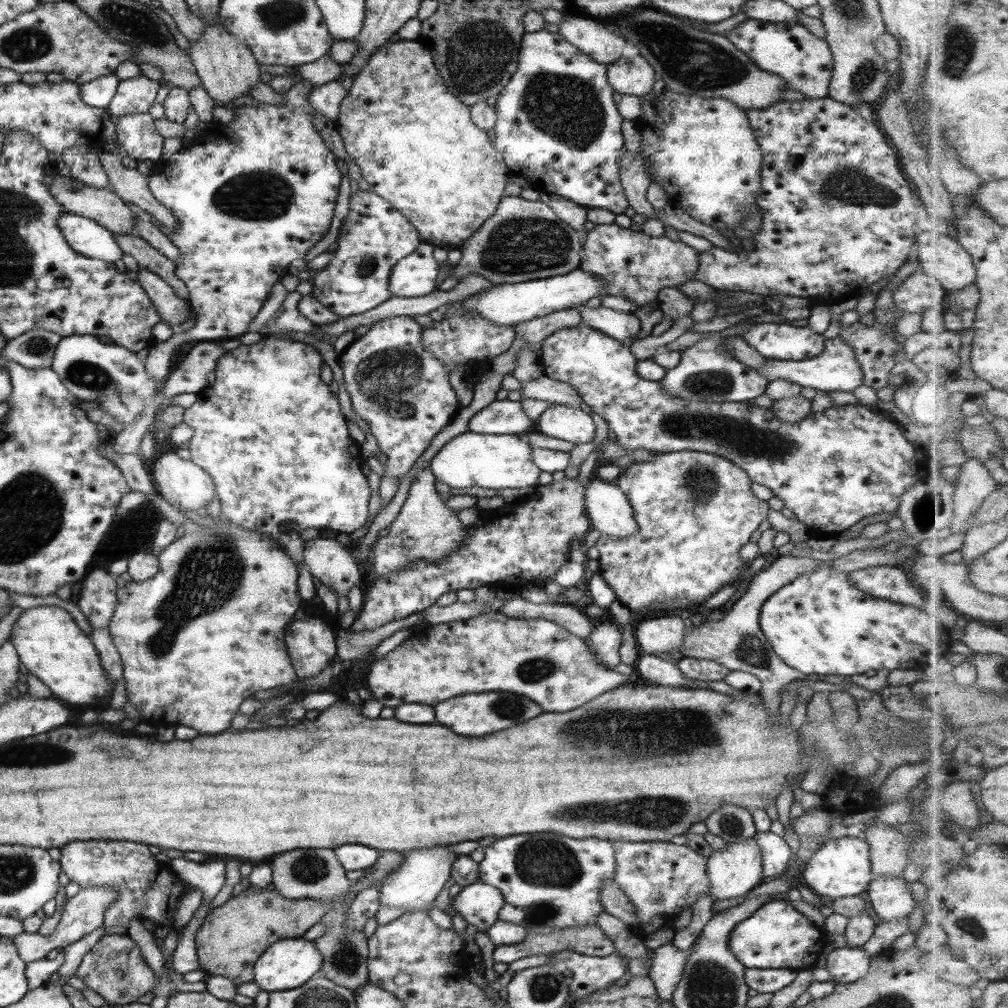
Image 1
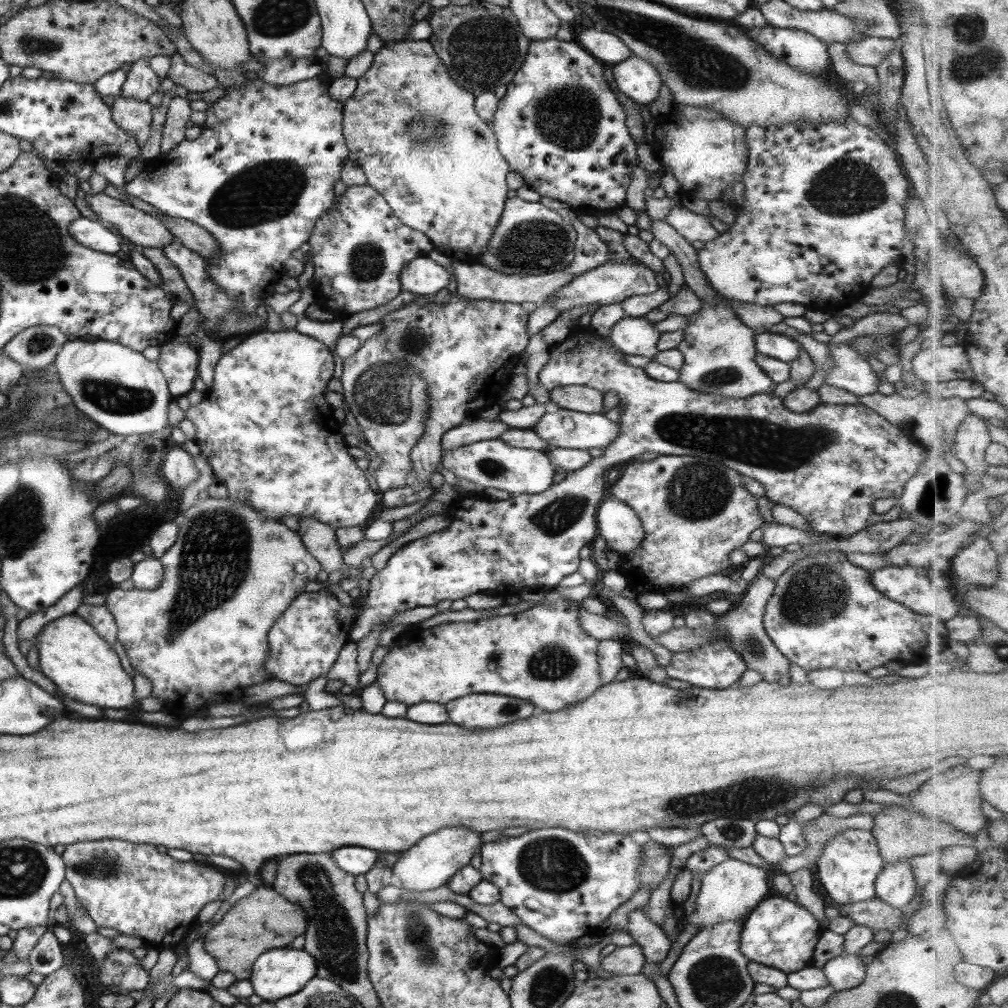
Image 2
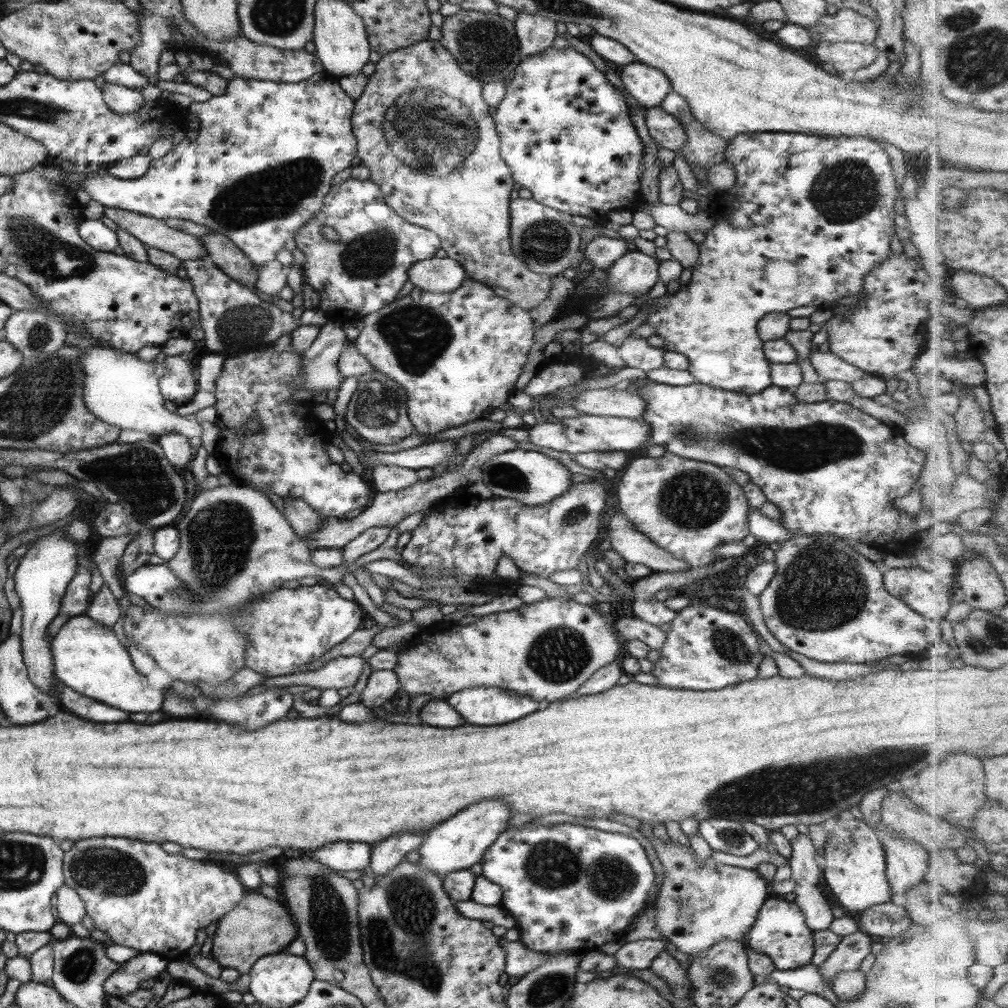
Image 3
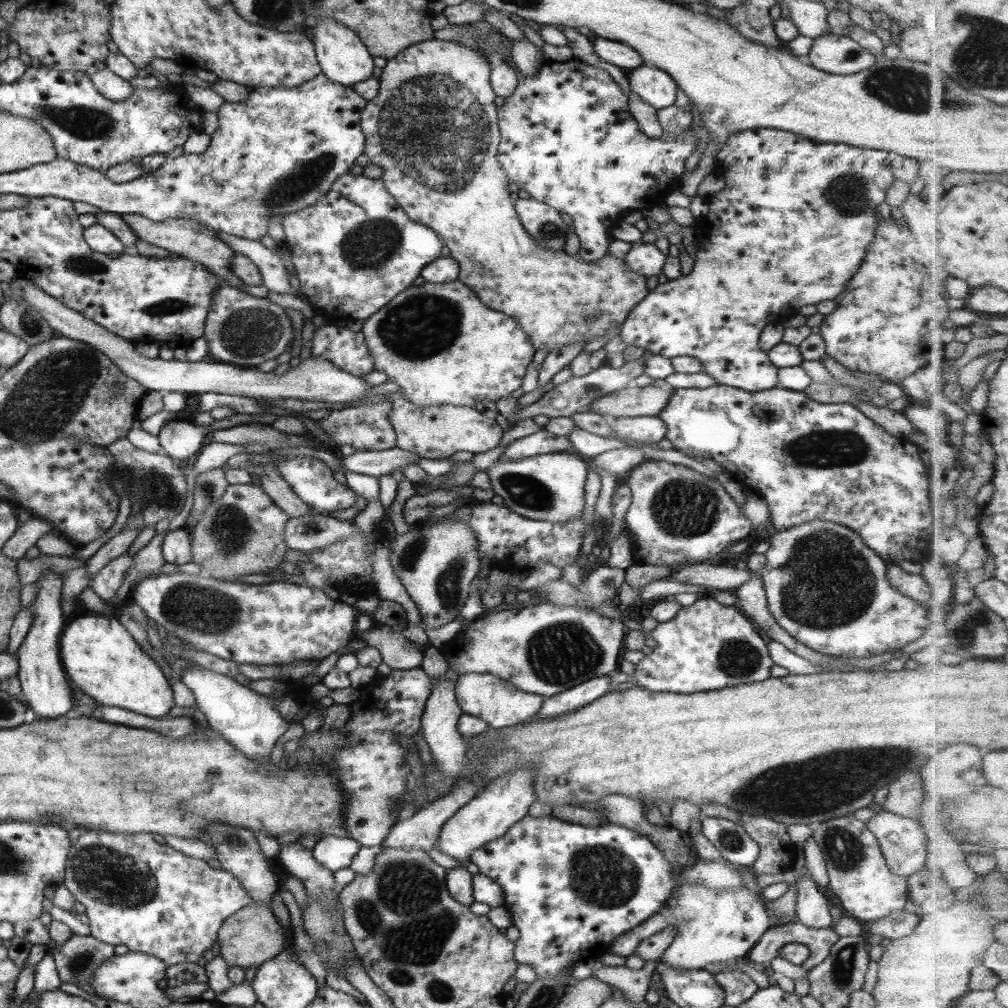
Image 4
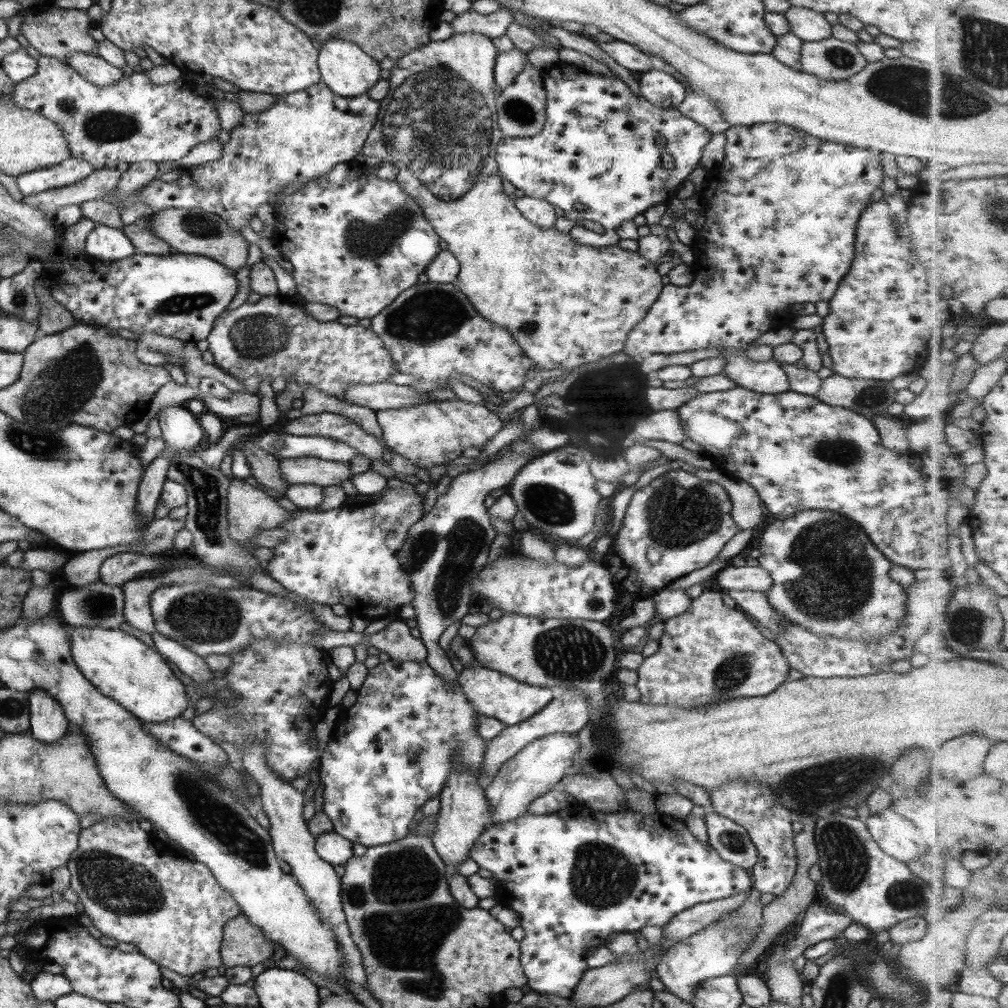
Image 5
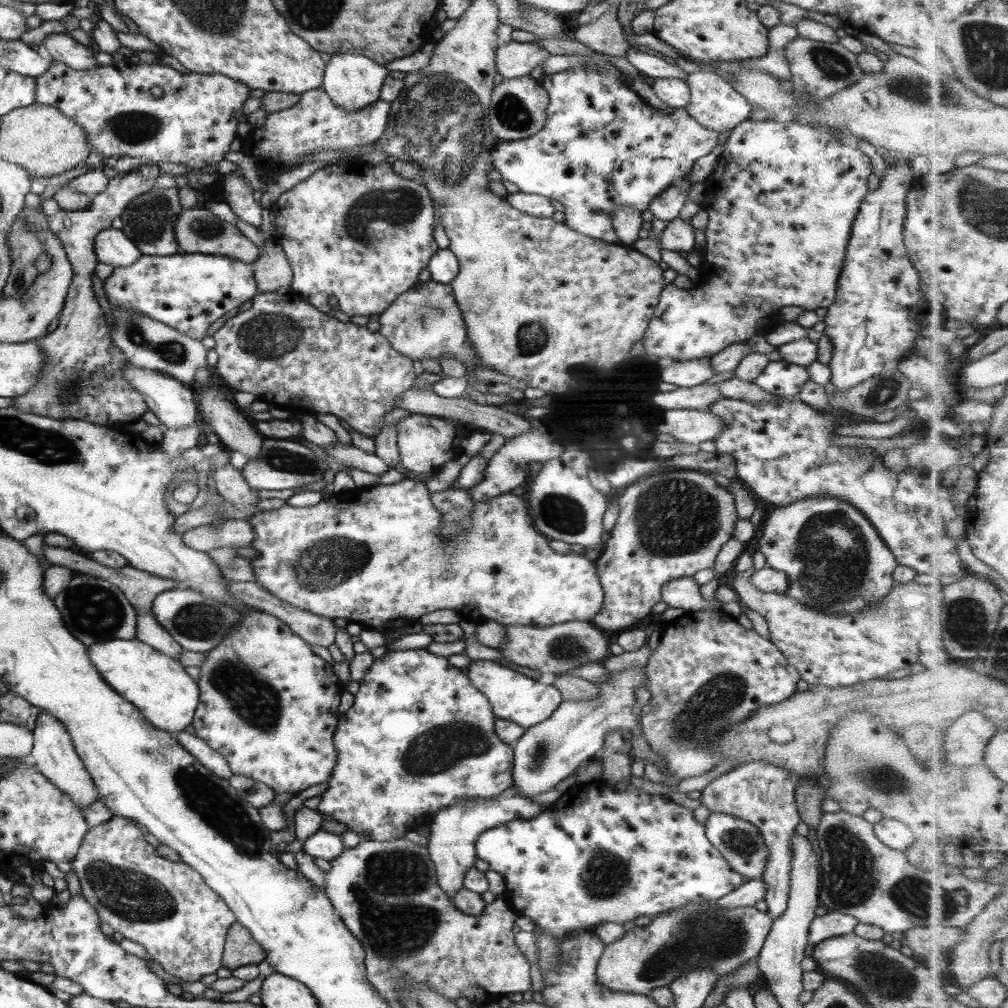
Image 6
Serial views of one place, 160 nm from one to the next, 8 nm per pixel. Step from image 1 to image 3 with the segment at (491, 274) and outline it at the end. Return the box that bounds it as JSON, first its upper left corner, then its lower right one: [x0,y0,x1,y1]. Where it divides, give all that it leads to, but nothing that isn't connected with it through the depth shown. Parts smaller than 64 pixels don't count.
[508,197,582,276]

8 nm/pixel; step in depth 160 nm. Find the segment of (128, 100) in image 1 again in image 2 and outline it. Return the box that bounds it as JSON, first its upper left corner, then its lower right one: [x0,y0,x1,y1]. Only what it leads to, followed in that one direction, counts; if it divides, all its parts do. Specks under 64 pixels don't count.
[119,59,160,101]

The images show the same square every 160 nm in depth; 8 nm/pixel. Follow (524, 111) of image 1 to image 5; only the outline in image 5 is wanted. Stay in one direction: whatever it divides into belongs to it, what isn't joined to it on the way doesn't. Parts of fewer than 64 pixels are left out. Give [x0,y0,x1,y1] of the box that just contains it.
[495,64,712,248]

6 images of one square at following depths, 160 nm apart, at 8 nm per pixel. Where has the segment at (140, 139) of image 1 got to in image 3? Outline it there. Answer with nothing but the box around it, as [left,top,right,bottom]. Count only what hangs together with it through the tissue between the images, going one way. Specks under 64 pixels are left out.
[99,82,144,116]

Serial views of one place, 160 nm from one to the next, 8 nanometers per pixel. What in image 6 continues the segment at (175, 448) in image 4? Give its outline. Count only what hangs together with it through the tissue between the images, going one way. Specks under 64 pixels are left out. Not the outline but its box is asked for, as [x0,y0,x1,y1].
[123,364,199,429]

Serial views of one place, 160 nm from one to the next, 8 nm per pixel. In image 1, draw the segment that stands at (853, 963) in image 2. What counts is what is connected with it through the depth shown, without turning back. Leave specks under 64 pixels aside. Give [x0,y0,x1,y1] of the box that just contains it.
[824,947,871,983]

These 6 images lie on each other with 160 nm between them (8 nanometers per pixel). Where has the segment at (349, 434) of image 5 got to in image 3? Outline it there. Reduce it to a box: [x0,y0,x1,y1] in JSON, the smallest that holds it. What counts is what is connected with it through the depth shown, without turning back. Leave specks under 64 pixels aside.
[345,372,414,445]

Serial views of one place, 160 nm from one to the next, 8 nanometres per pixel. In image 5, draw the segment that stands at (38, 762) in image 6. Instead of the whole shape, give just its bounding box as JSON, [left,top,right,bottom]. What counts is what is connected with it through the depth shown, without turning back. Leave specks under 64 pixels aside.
[26,689,69,743]

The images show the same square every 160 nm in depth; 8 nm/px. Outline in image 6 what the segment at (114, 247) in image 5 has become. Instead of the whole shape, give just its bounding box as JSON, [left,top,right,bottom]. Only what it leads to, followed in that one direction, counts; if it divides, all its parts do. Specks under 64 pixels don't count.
[93,227,141,268]

